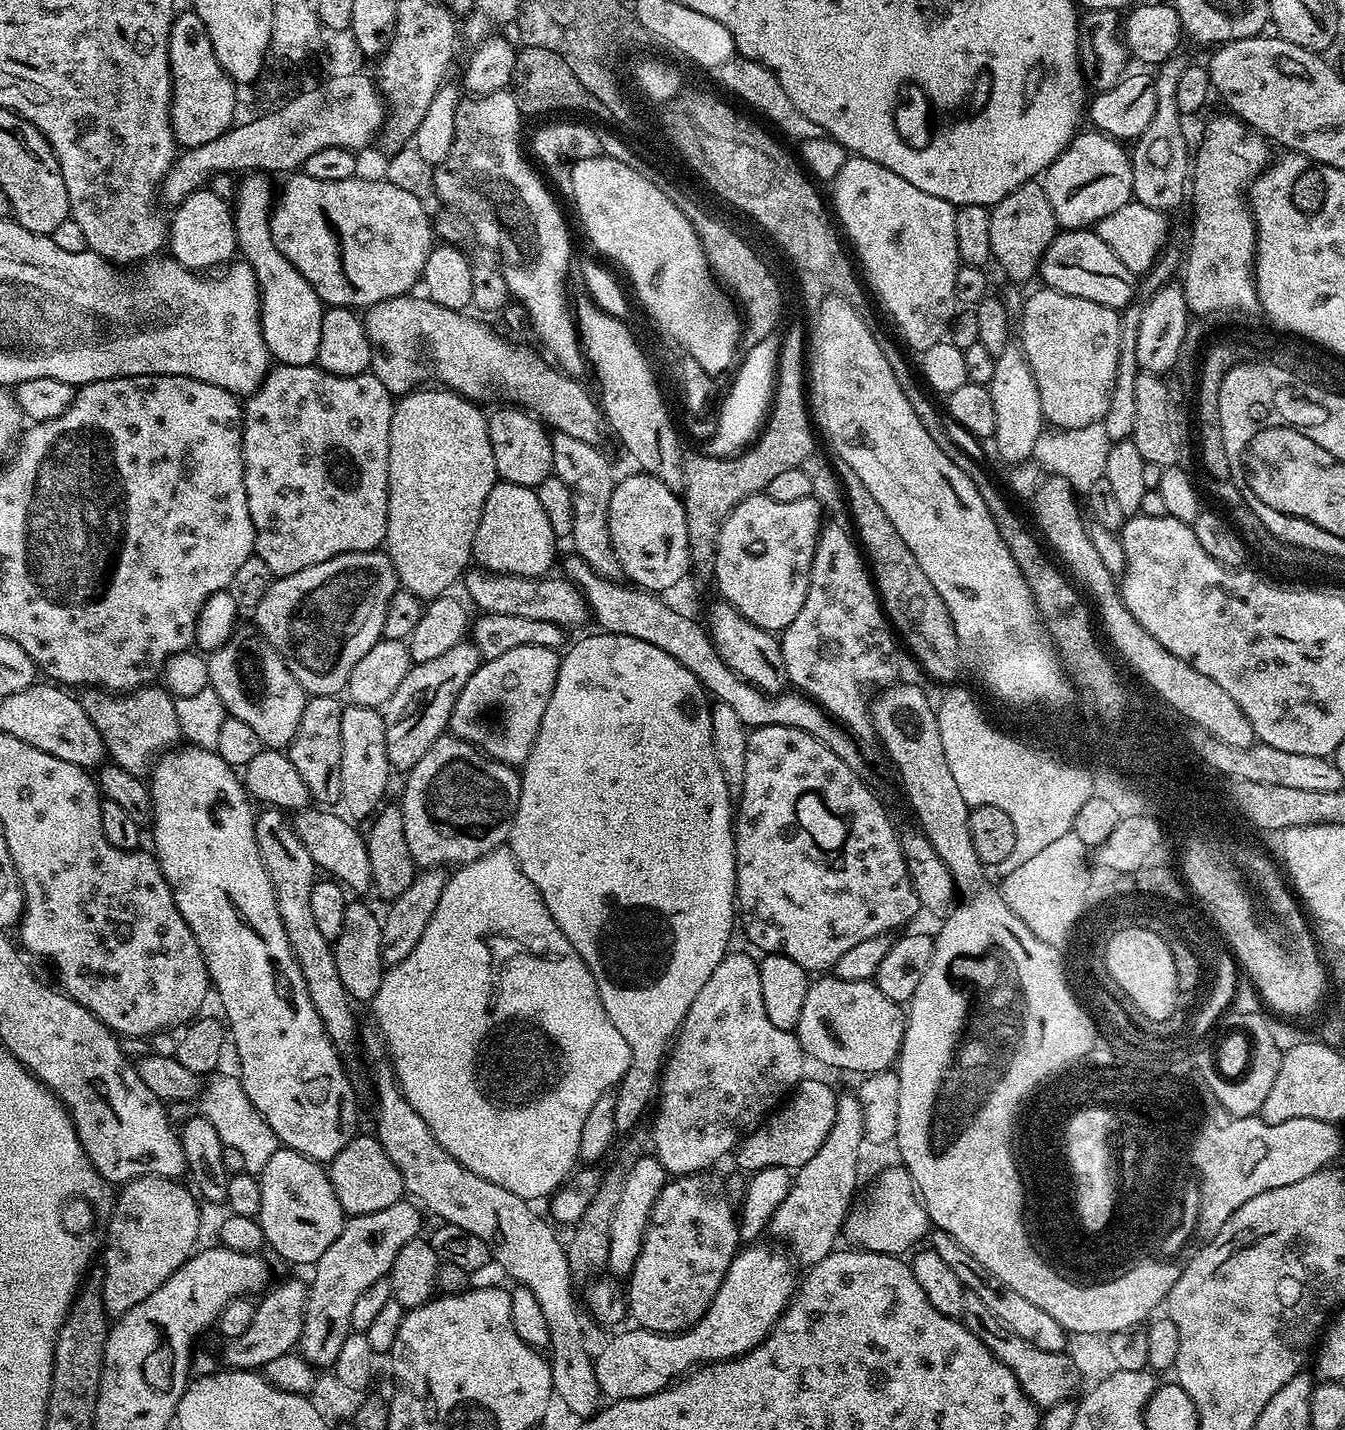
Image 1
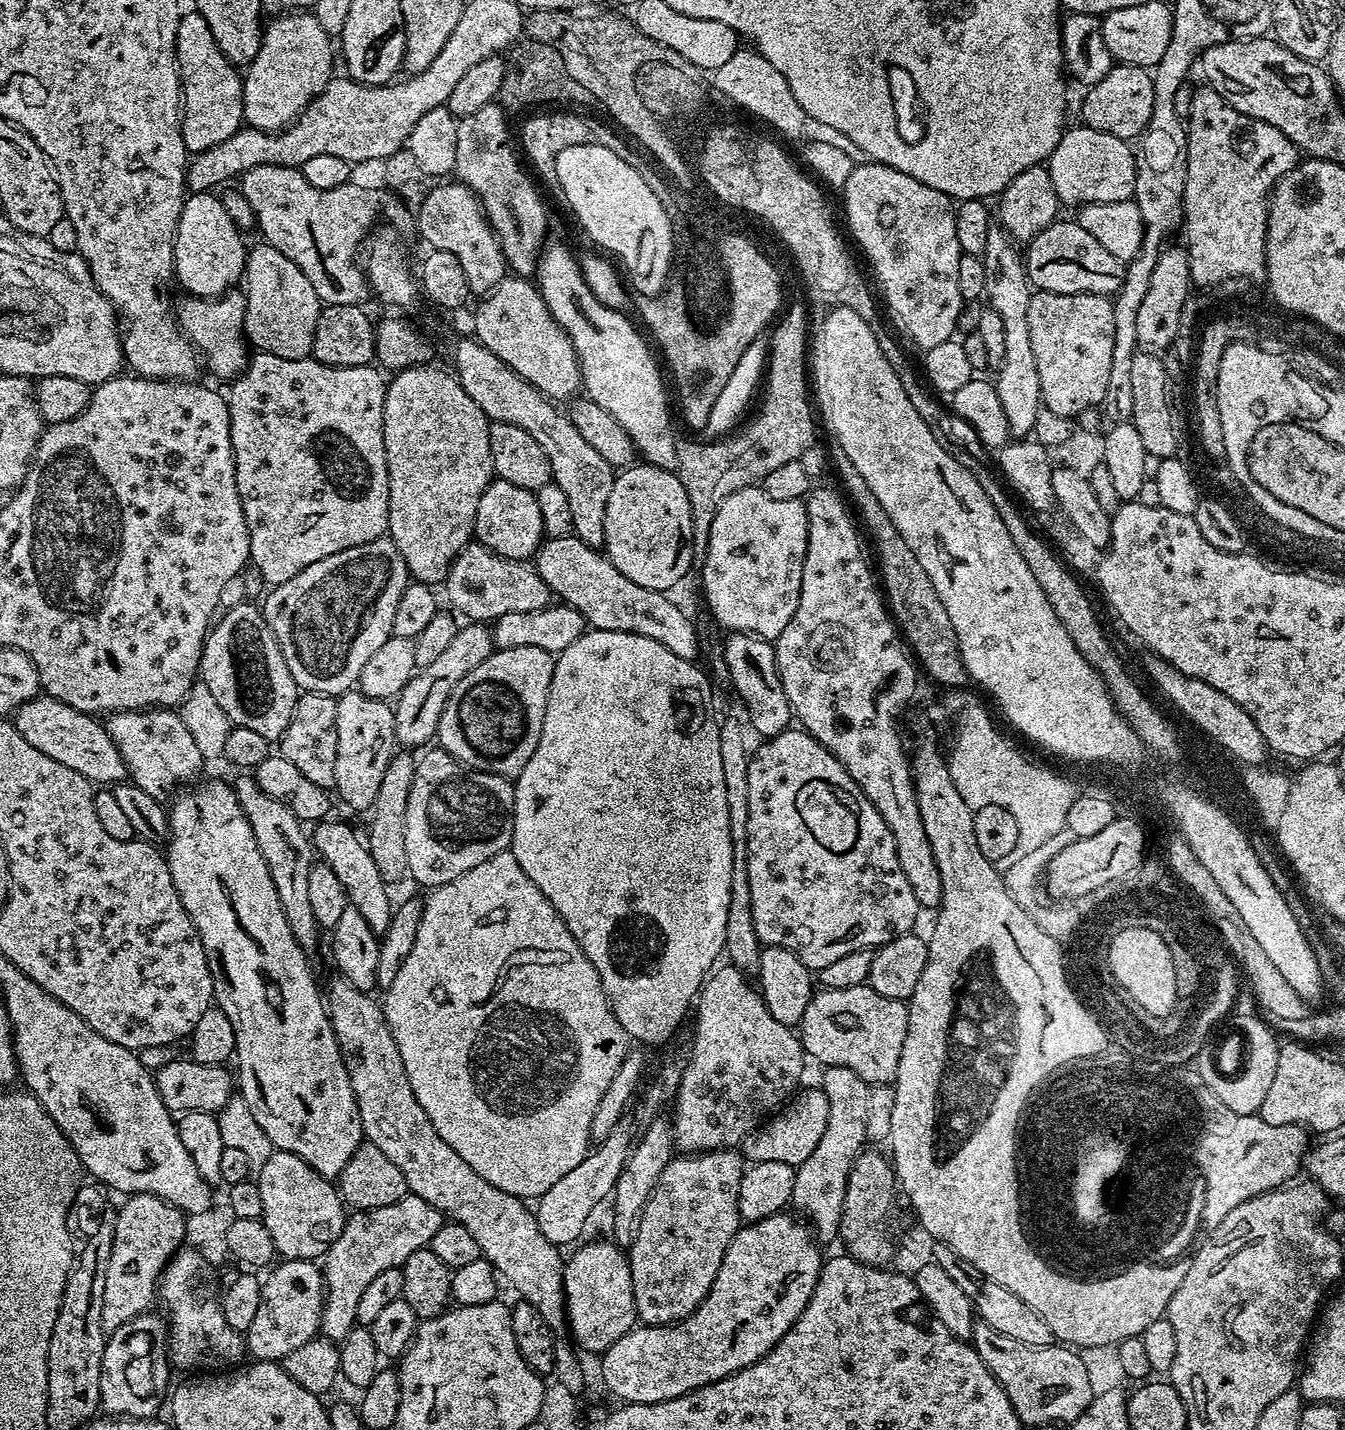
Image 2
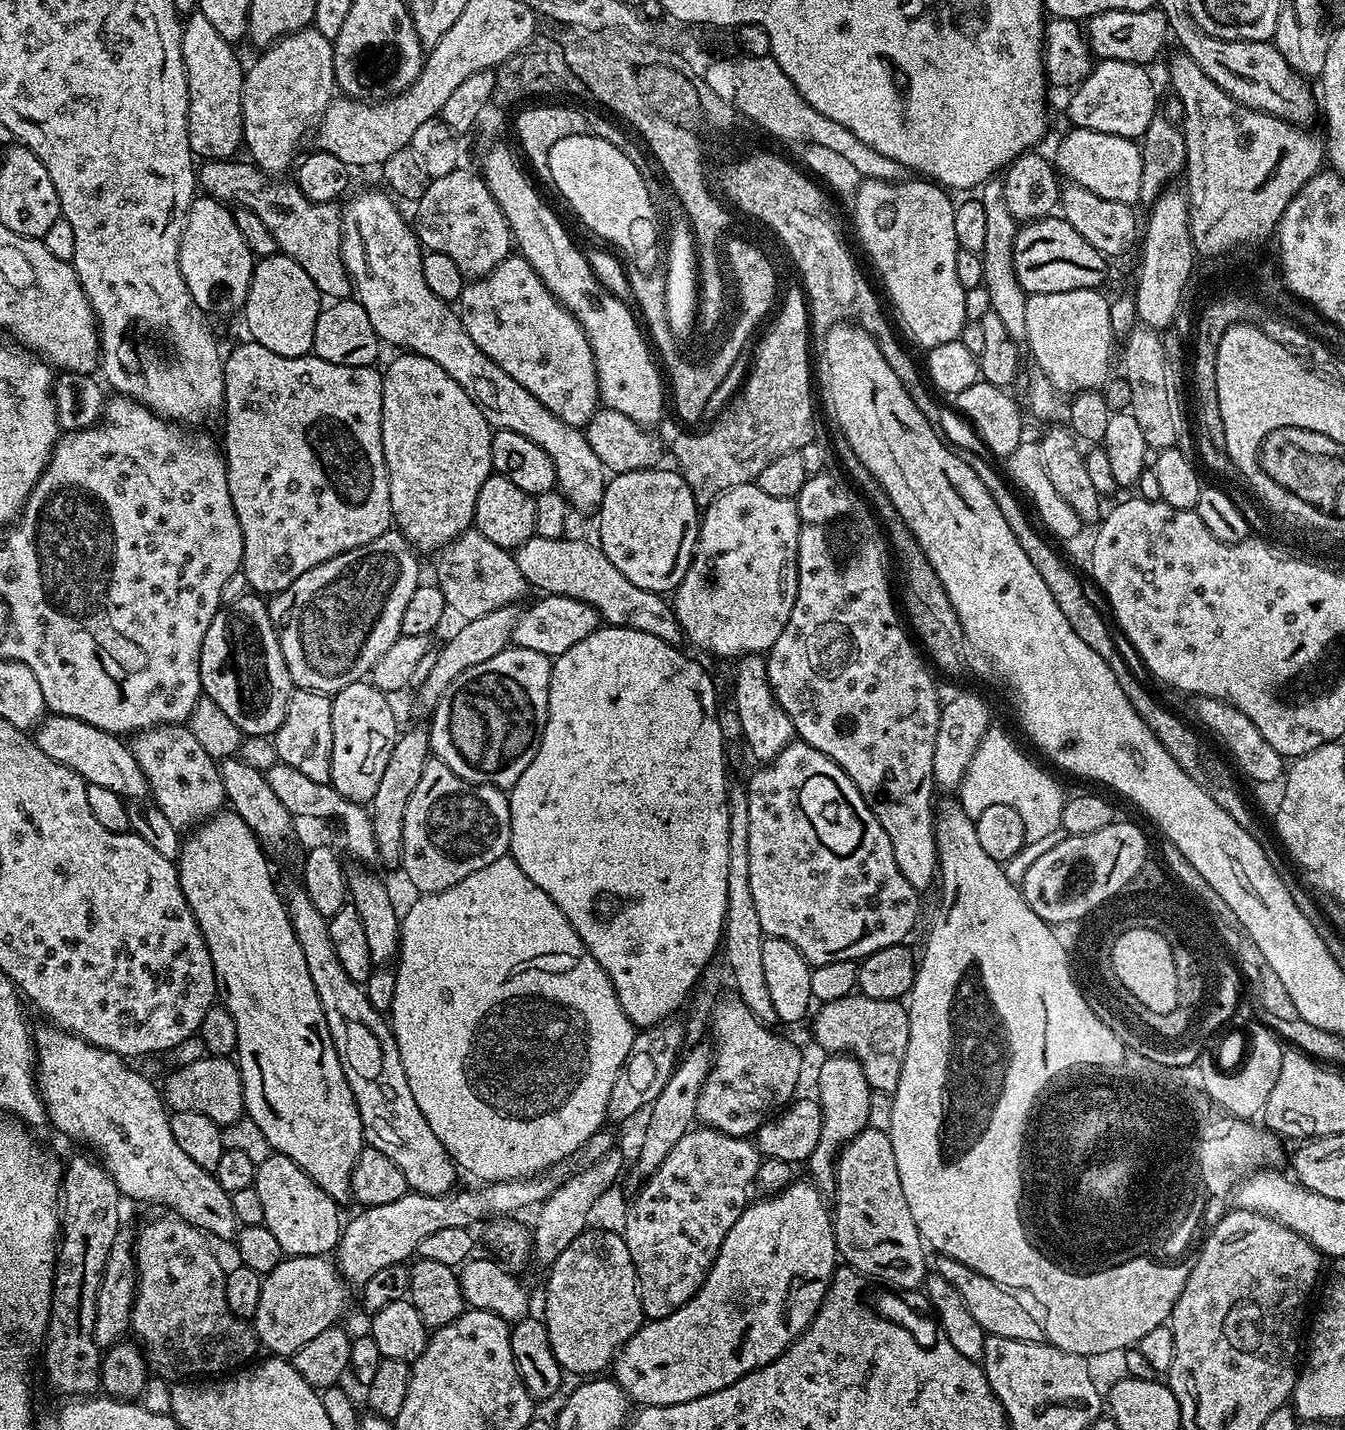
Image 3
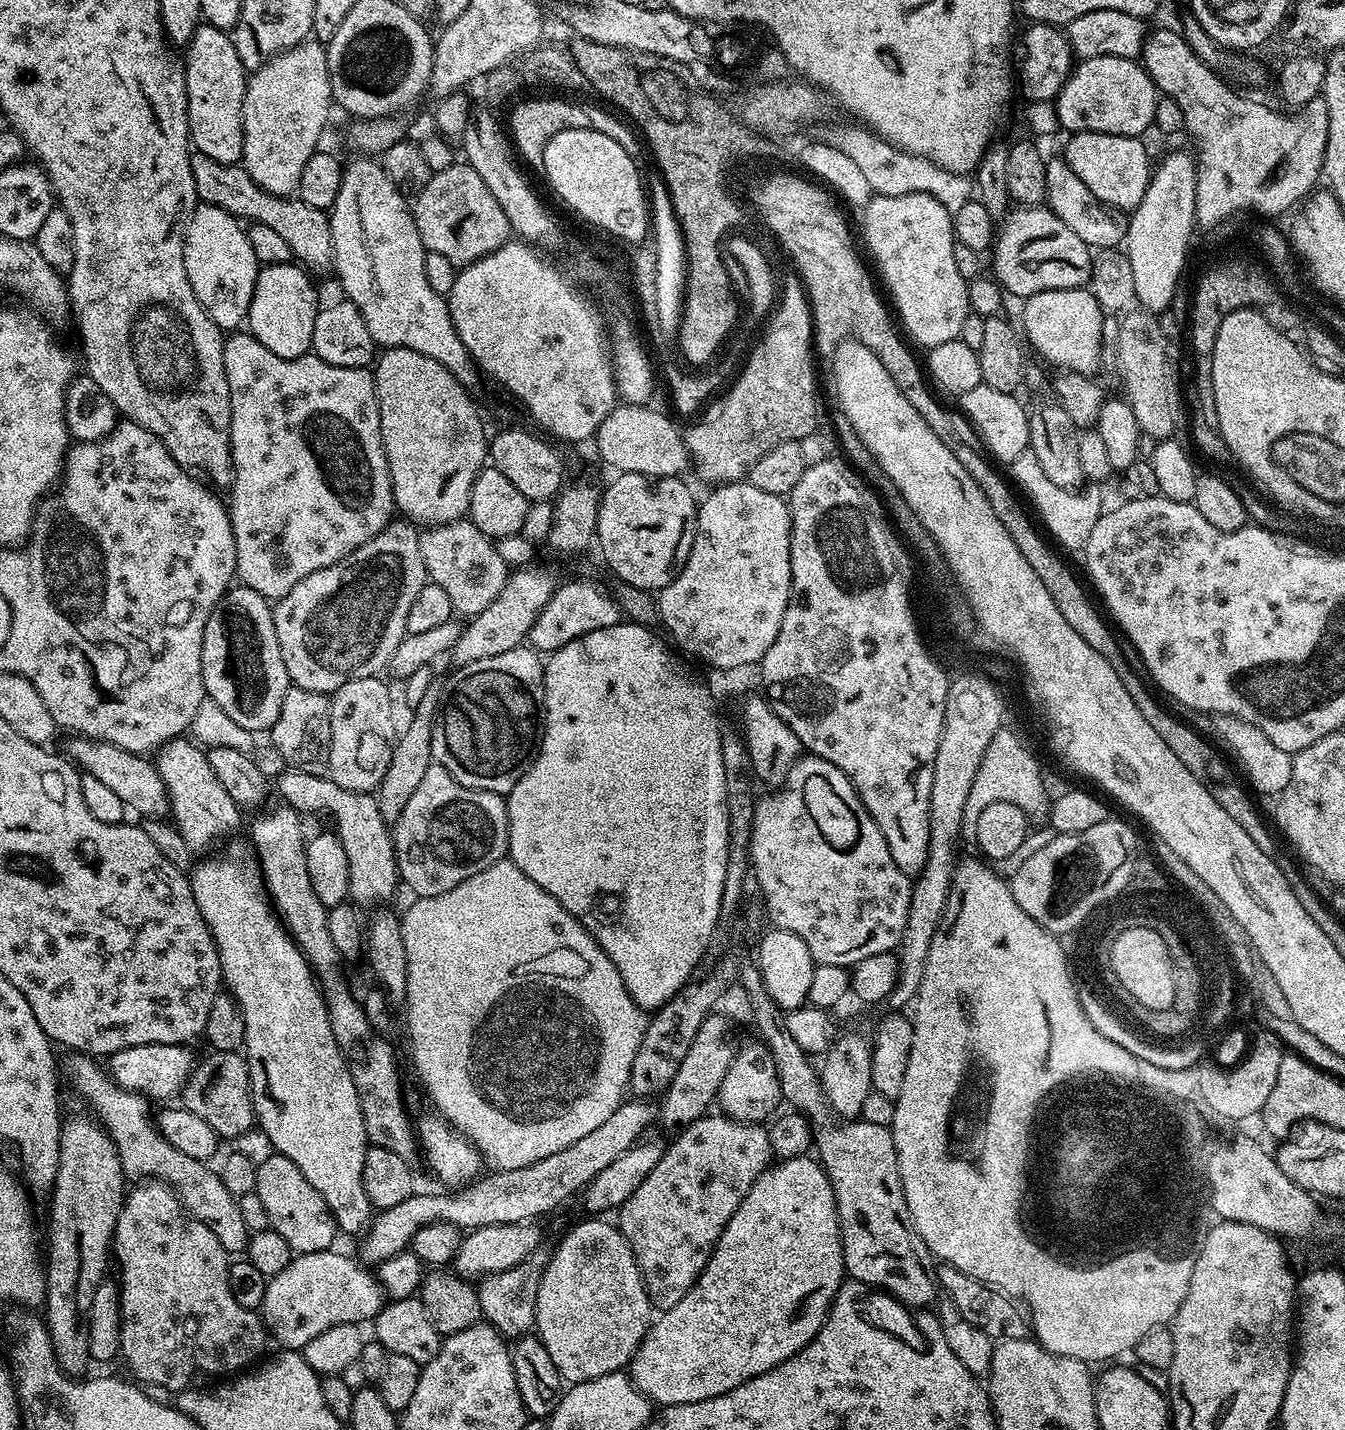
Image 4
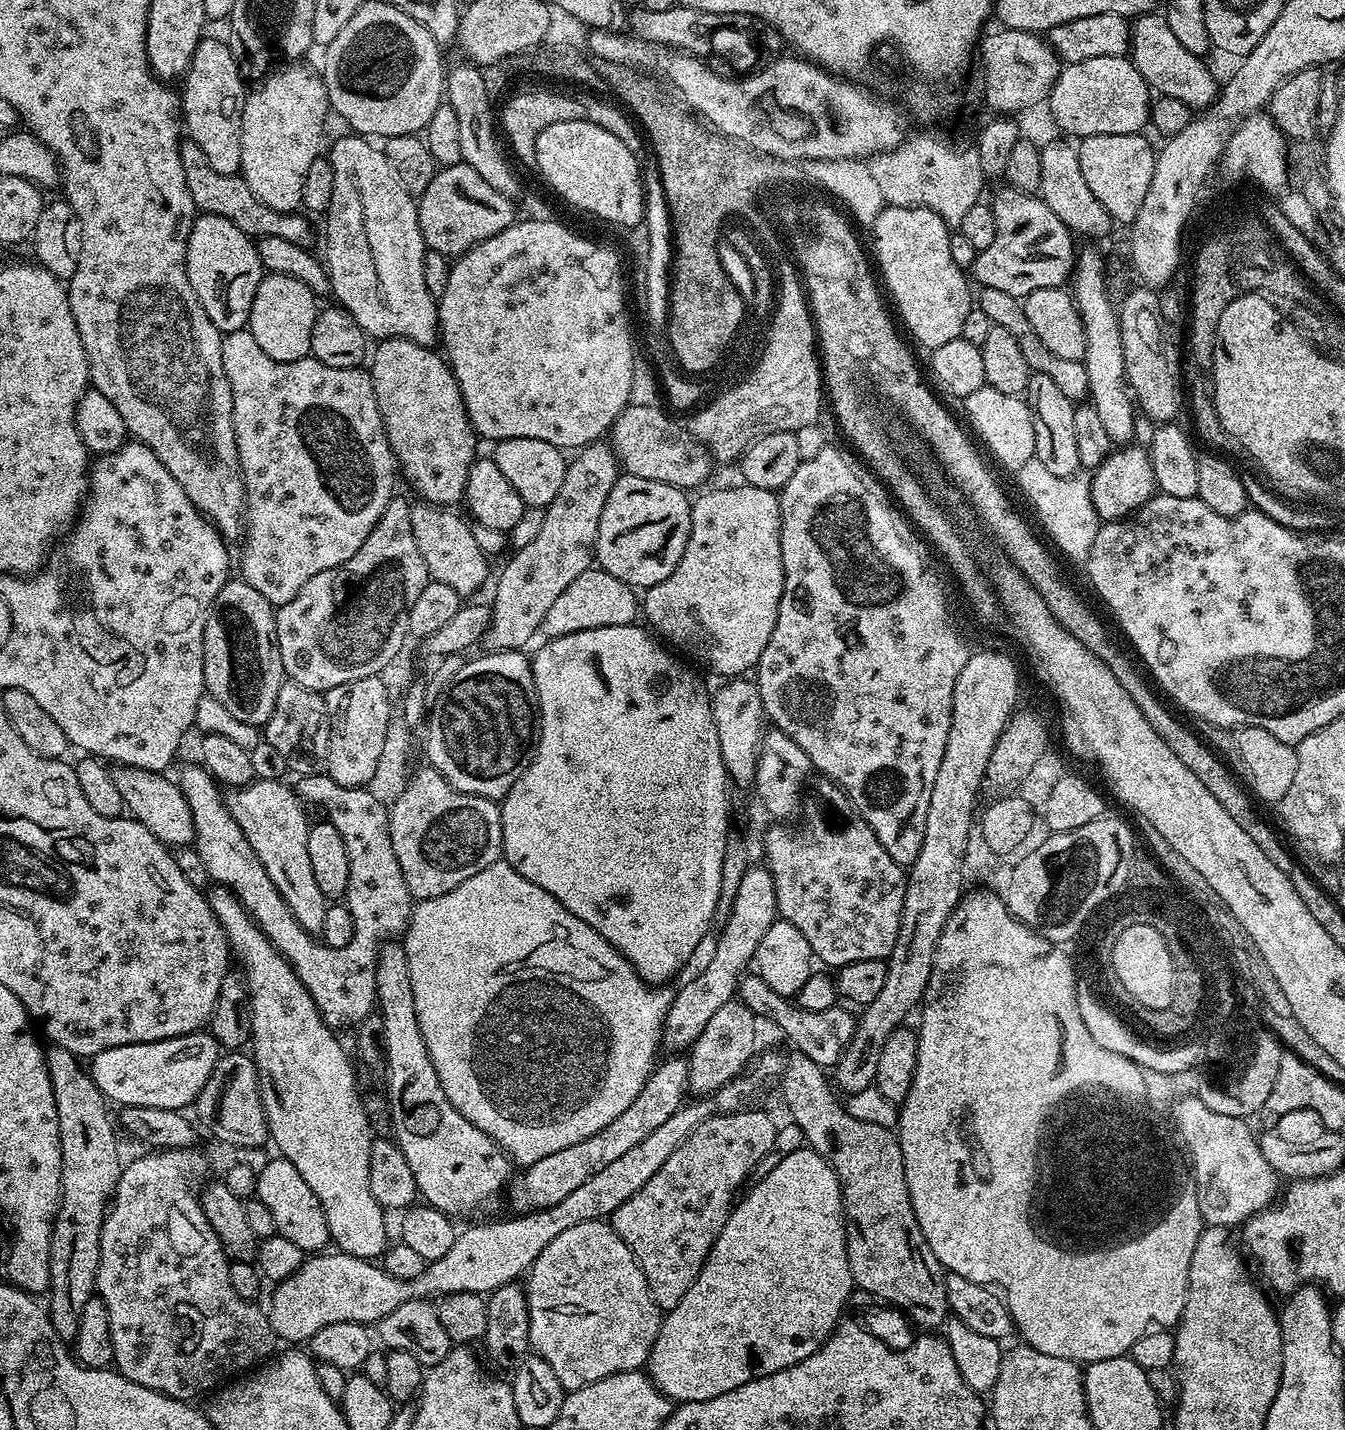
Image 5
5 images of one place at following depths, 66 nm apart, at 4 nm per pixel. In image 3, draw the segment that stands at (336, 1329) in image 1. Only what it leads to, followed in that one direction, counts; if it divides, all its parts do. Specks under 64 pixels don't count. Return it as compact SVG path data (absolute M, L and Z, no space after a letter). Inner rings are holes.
M552 1174L527 1176L525 1180L494 1180L481 1183L480 1188L469 1192L453 1191L446 1196L422 1196L408 1191L398 1202L386 1206L364 1208L352 1221L343 1225L340 1242L334 1249L334 1263L341 1276L352 1286L370 1282L378 1270L411 1261L417 1255L422 1238L434 1234L434 1230L446 1230L449 1226L471 1229L479 1220L512 1218L523 1208L535 1209L543 1204L548 1195L556 1189L557 1178Z

